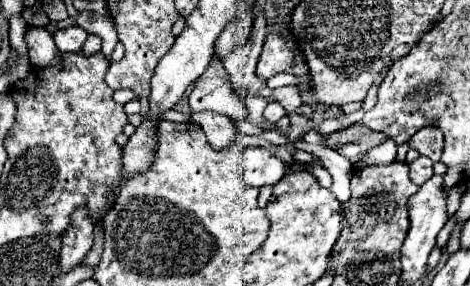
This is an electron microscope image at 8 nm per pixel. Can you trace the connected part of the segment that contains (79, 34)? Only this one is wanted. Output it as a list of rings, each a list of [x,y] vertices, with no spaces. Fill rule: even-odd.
[[[69,26],[69,28],[63,28],[63,30],[57,30],[53,34],[55,38],[55,44],[61,52],[69,54],[69,52],[81,52],[83,48],[83,42],[87,40],[87,32],[81,28],[81,26]]]

